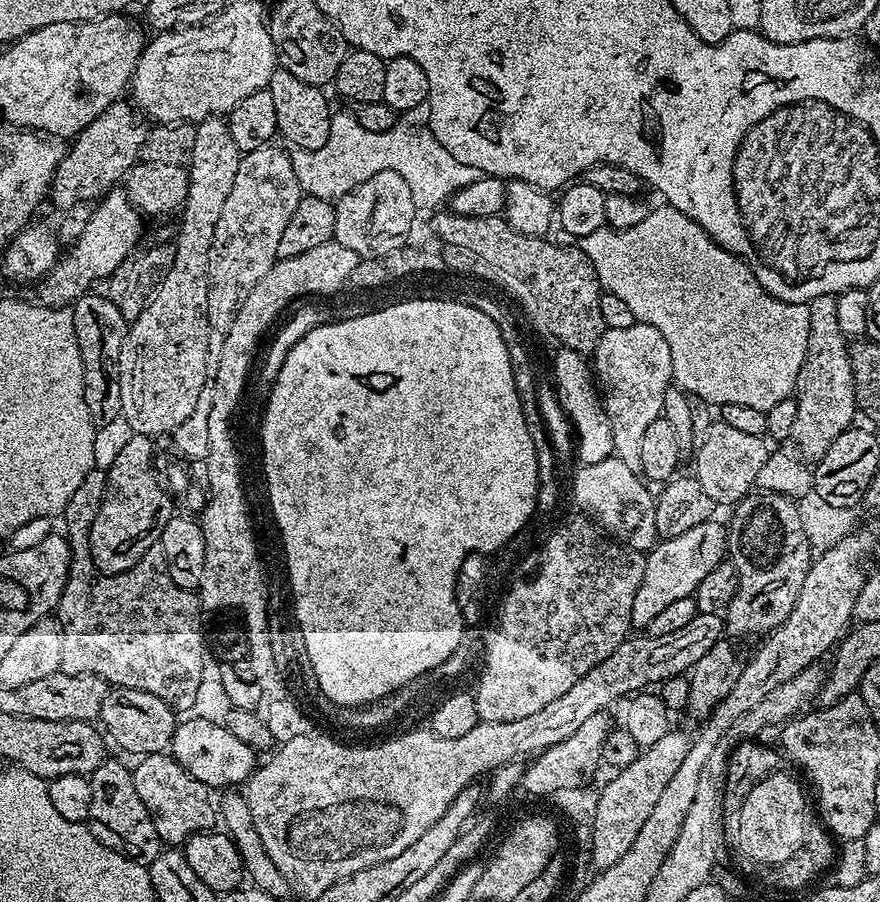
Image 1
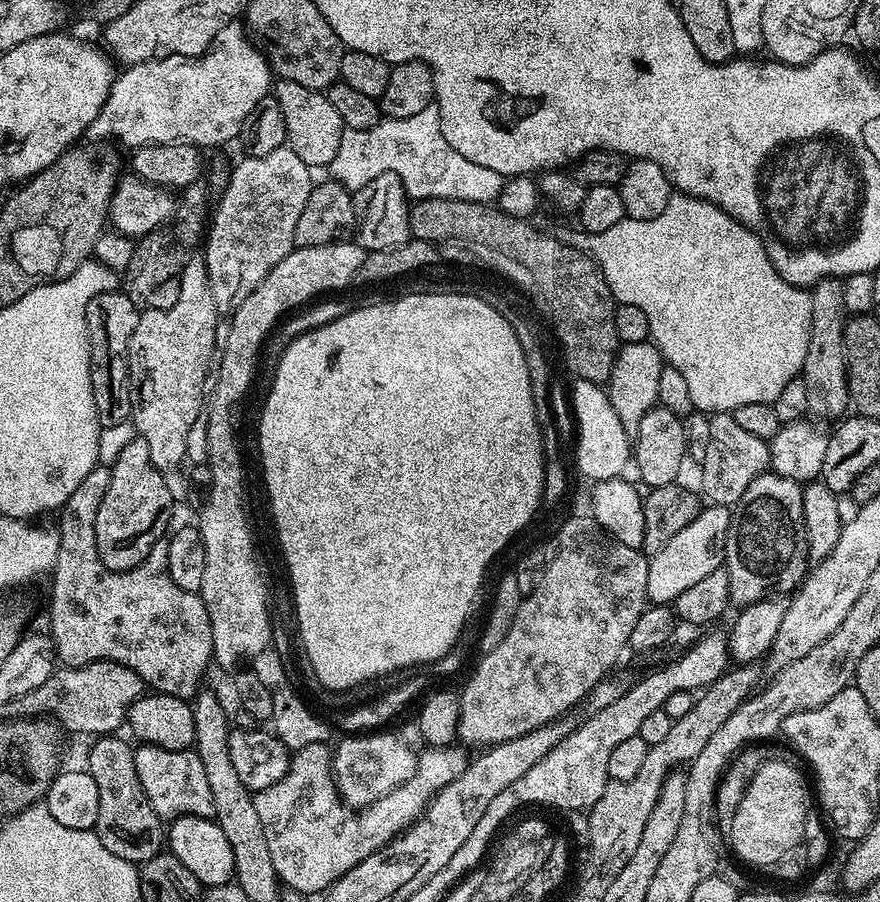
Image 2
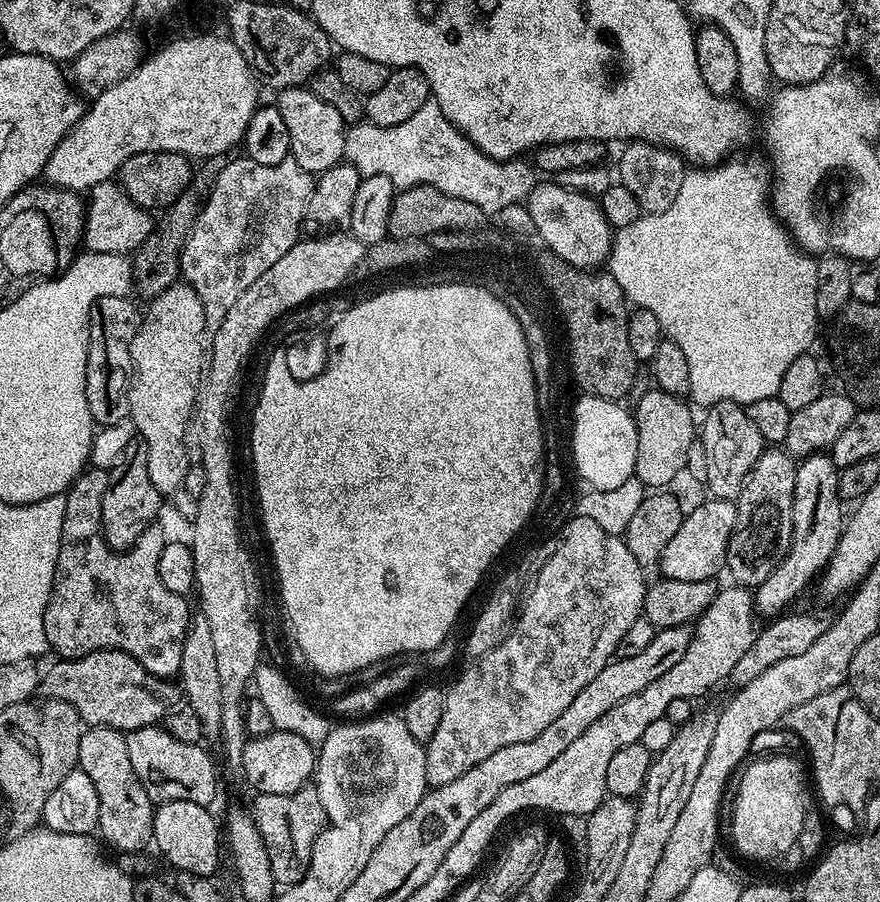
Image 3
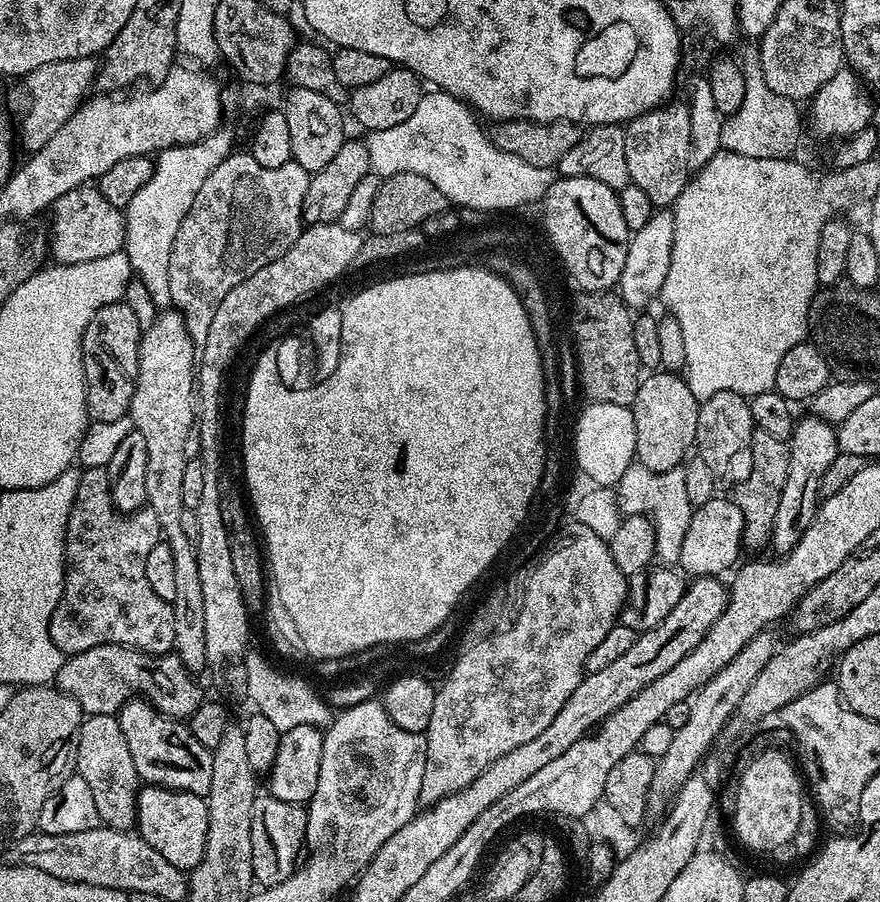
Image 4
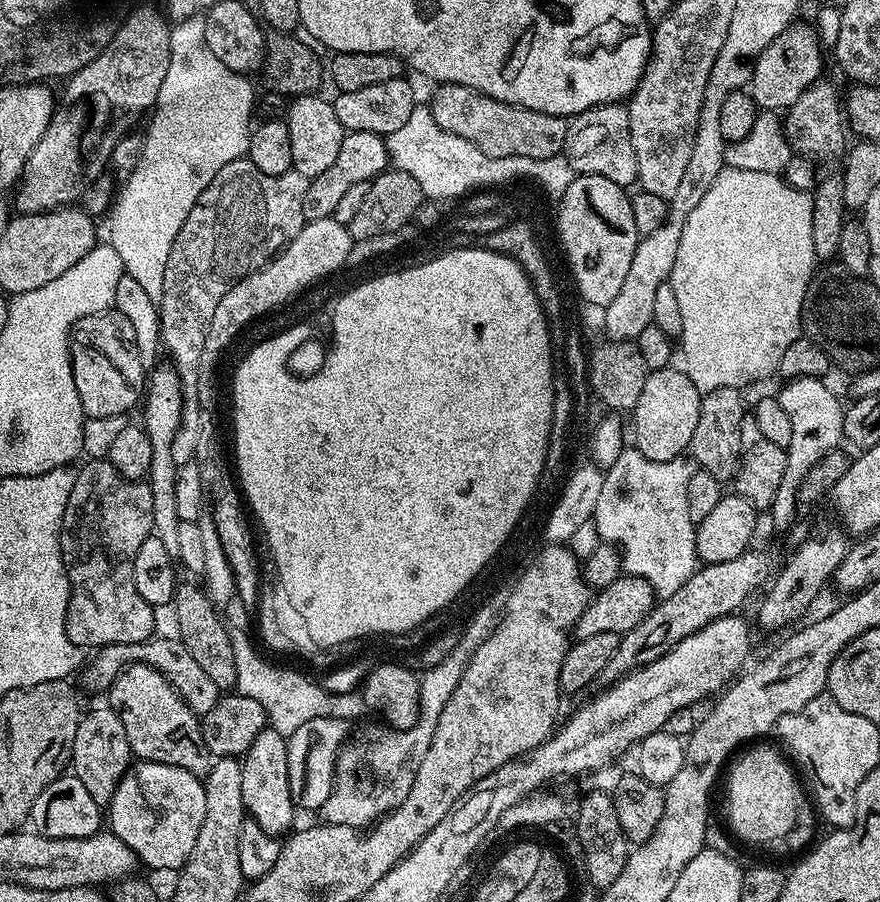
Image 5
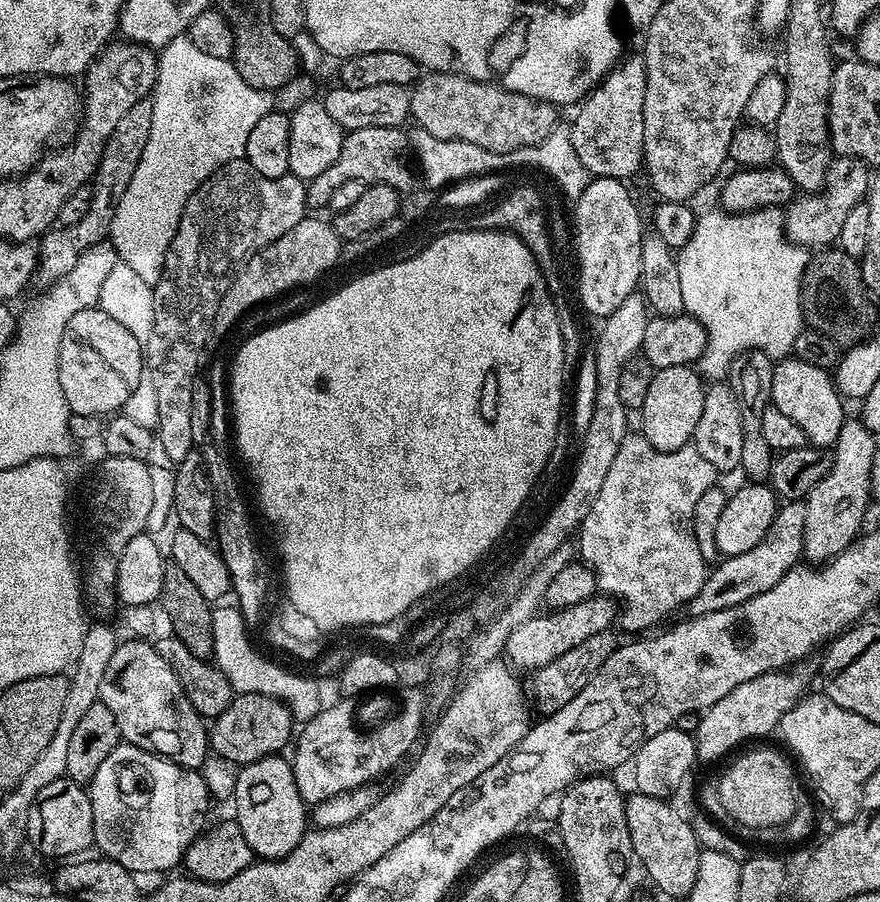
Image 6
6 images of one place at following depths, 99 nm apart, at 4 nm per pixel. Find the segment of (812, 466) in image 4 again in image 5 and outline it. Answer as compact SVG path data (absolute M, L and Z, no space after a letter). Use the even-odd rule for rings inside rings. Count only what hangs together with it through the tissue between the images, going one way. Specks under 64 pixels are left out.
M811 376L787 381L784 389L778 392L778 398L786 409L786 414L794 422L794 438L790 438L787 448L786 474L782 478L782 486L778 486L778 494L774 494L774 502L770 509L772 520L780 528L788 528L796 520L800 483L805 474L821 460L827 452L839 449L844 440L845 405L824 385L823 379Z

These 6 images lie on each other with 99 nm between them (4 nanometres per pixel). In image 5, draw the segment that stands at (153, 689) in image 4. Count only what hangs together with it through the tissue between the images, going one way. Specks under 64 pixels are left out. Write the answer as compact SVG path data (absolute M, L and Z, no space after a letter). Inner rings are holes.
M153 638L144 640L141 644L111 644L105 648L97 648L87 657L78 679L90 691L104 694L114 682L114 678L118 678L118 674L122 674L122 670L132 664L149 664L154 670L161 672L172 685L172 689L182 697L186 706L190 706L190 710L196 716L210 714L210 710L214 710L214 706L220 701L221 688L214 686L214 681L202 670L202 666L198 666L197 660L190 655L190 650L186 650L186 646L179 638L172 640Z

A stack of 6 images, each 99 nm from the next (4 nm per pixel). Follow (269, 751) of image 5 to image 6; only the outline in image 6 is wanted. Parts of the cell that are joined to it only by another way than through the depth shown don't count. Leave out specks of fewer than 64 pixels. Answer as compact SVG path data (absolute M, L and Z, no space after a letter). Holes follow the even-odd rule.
M277 754L243 765L237 771L236 789L231 795L236 800L234 823L242 830L242 838L246 838L253 857L262 860L281 860L290 854L310 824L310 812L299 794L295 772L284 758Z

